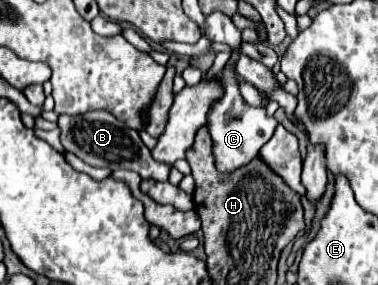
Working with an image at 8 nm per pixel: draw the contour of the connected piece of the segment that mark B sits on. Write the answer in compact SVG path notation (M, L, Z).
M91 111L83 115L59 115L57 125L61 129L61 145L65 151L75 153L81 161L93 167L109 167L109 169L131 169L139 173L143 179L167 181L169 165L159 163L151 157L149 149L141 141L139 133L129 129L123 121L115 119L107 111Z

